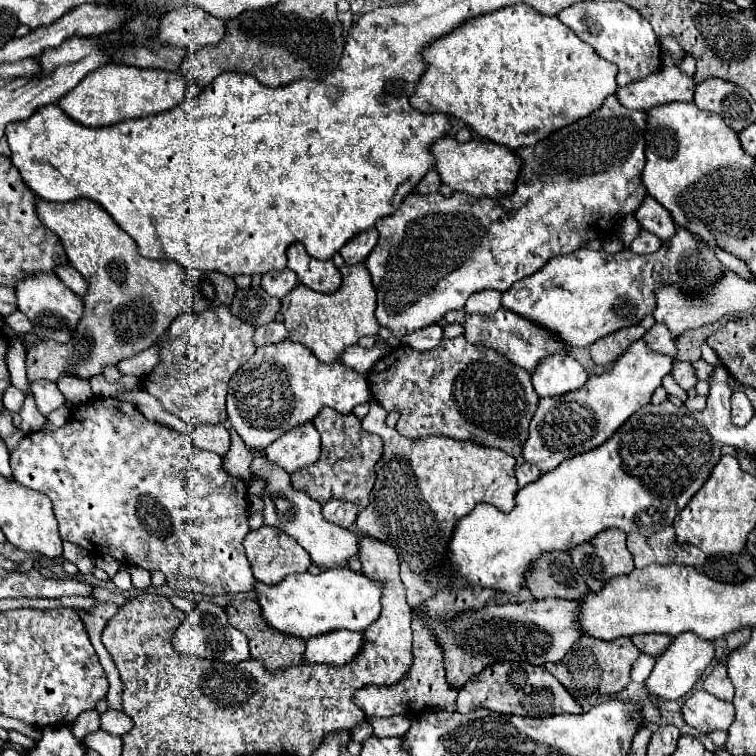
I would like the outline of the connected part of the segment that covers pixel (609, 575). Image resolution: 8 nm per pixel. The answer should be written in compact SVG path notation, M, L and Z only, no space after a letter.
M620 530L596 534L592 540L572 548L570 556L592 592L600 592L608 580L634 570L632 554L626 548L626 536Z

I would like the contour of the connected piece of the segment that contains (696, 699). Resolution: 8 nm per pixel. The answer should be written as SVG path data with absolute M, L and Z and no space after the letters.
M704 690L694 692L682 706L684 722L702 734L728 728L734 722L734 706L732 702L720 700Z

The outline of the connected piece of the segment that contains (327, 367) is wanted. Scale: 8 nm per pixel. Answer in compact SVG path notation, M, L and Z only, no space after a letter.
M284 340L278 344L268 344L256 350L256 354L236 370L236 374L230 380L230 390L226 396L226 408L228 408L228 420L232 428L240 434L244 444L250 450L264 450L268 444L272 444L276 438L280 438L290 428L312 420L324 406L330 406L342 414L350 414L356 404L368 402L372 398L368 380L364 374L358 374L350 366L342 362L324 364L320 362L308 348L302 344Z

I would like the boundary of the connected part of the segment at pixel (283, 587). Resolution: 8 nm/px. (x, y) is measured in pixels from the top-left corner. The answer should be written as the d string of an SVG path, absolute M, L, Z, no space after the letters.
M348 566L328 568L318 576L310 572L292 574L276 586L264 586L256 582L254 590L268 624L272 624L280 632L304 640L338 628L364 632L372 622L378 620L382 612L382 584L362 572L350 570Z

